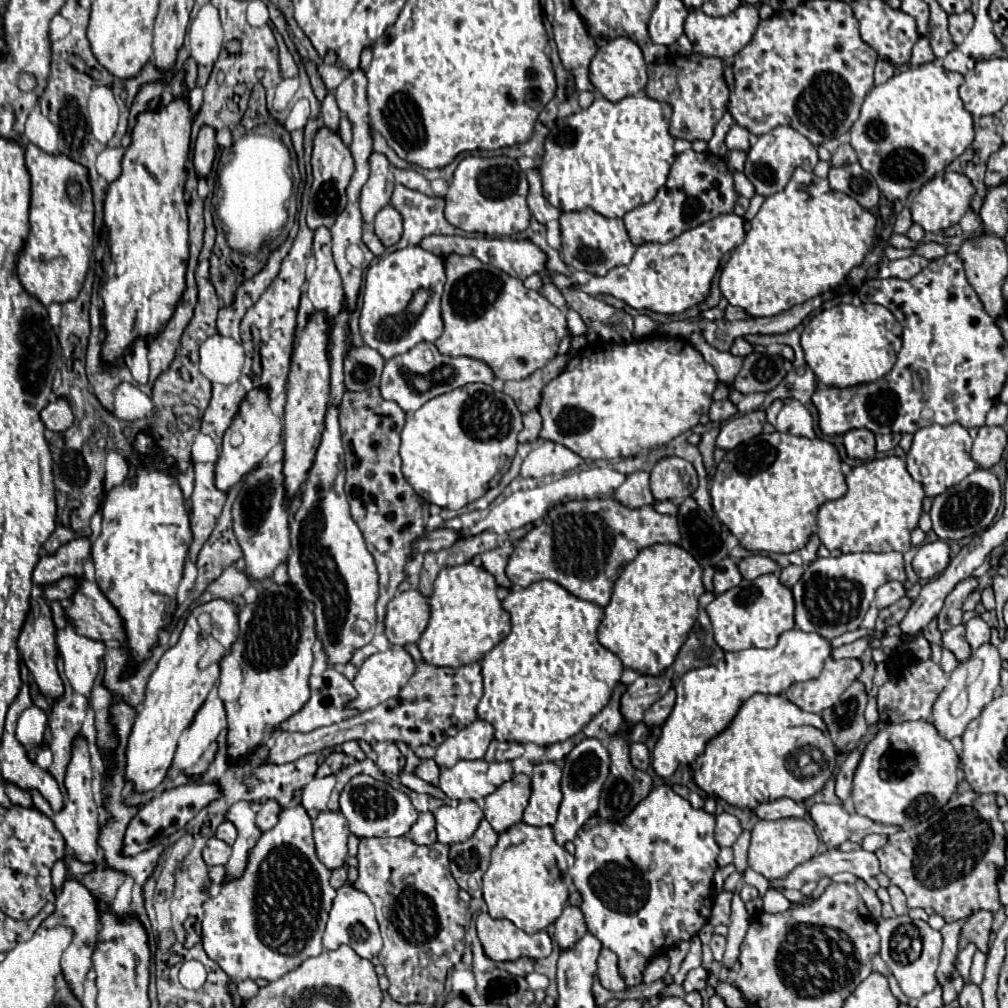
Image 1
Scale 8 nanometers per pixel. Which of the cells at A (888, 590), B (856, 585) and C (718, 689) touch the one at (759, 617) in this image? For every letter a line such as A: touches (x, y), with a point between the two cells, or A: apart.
A: apart
B: touches (794, 607)
C: touches (762, 647)

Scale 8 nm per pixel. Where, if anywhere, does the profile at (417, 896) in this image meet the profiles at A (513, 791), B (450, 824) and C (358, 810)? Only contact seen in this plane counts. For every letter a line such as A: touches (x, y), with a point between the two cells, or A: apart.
A: apart
B: touches (443, 843)
C: touches (383, 836)

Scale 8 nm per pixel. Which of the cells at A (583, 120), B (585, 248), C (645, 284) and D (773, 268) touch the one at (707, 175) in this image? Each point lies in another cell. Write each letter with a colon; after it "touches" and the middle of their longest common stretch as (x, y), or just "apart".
A: touches (656, 192)
B: touches (627, 233)
C: touches (684, 231)
D: apart

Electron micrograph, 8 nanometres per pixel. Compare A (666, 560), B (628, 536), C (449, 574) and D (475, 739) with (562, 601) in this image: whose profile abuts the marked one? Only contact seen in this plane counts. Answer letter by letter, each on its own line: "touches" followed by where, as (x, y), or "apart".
A: touches (603, 645)
B: touches (564, 589)
C: touches (504, 638)
D: touches (486, 721)

